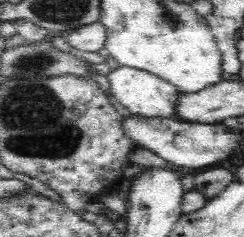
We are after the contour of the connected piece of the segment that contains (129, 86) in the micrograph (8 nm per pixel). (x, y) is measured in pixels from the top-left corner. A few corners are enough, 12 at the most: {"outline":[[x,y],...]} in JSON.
{"outline":[[122,66],[107,75],[132,115],[178,120],[169,81]]}

